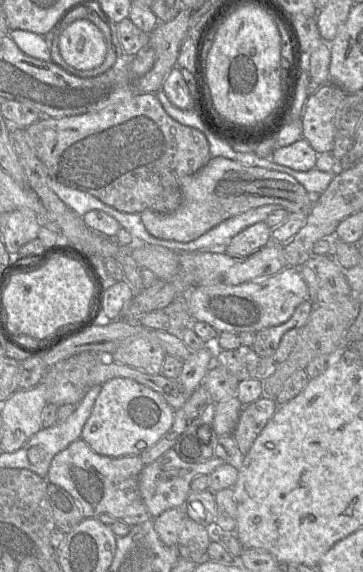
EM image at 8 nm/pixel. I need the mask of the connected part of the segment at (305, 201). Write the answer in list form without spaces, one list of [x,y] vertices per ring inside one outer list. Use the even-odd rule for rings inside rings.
[[[211,157],[208,163],[198,172],[186,176],[181,181],[182,202],[179,208],[170,214],[144,211],[141,220],[146,230],[154,237],[177,242],[190,242],[221,222],[260,206],[275,204],[289,213],[310,211],[318,196],[311,196],[305,188],[292,176],[261,167],[243,165],[225,157]]]

